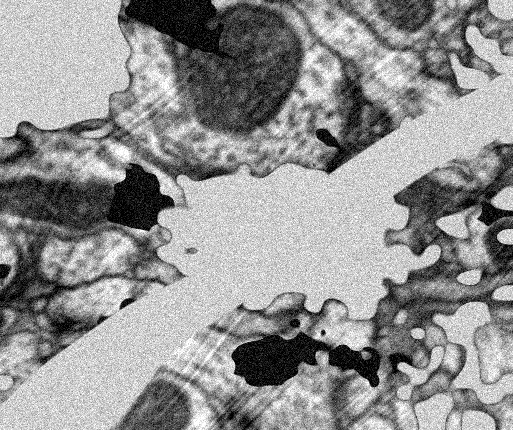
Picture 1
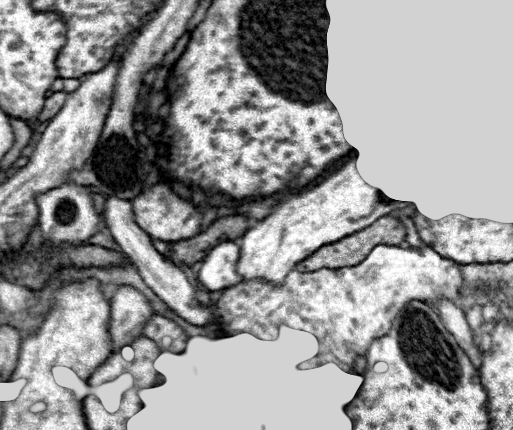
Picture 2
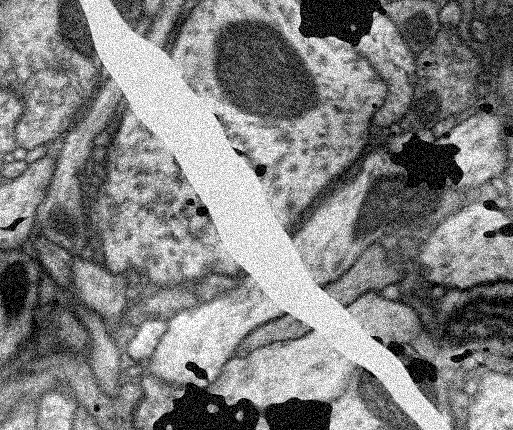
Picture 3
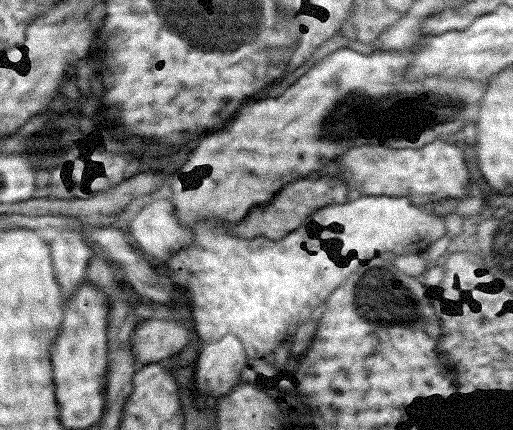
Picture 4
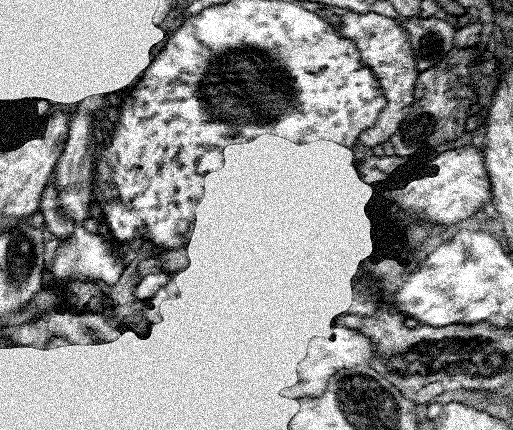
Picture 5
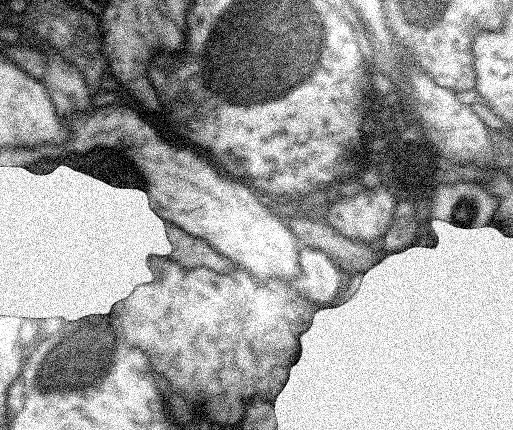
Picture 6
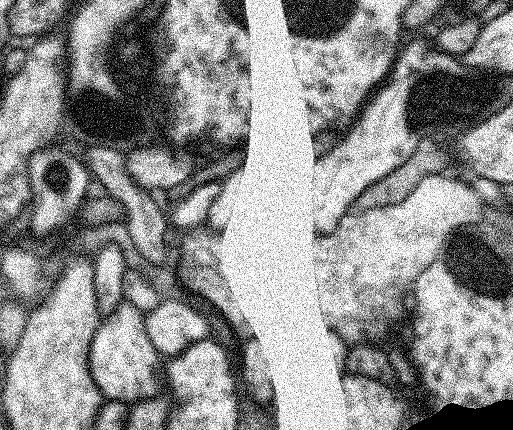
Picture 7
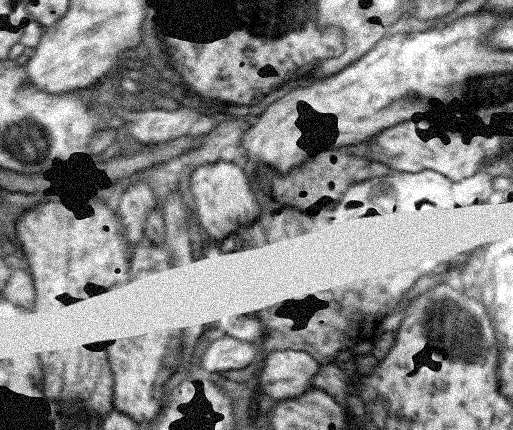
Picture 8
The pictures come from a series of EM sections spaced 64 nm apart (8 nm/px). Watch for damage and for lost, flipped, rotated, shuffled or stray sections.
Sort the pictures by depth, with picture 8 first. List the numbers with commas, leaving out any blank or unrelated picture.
8, 1, 4, 6, 2, 7, 3, 5

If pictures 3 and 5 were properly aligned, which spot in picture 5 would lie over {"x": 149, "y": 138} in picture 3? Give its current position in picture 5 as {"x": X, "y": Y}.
{"x": 171, "y": 101}

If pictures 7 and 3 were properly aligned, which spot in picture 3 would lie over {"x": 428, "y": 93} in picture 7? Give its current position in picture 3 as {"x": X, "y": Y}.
{"x": 391, "y": 187}

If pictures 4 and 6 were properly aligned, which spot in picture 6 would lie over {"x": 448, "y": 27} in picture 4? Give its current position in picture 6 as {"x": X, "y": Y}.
{"x": 17, "y": 65}

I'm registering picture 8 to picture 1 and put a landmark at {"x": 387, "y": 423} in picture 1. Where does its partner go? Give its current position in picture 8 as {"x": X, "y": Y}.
{"x": 208, "y": 347}

